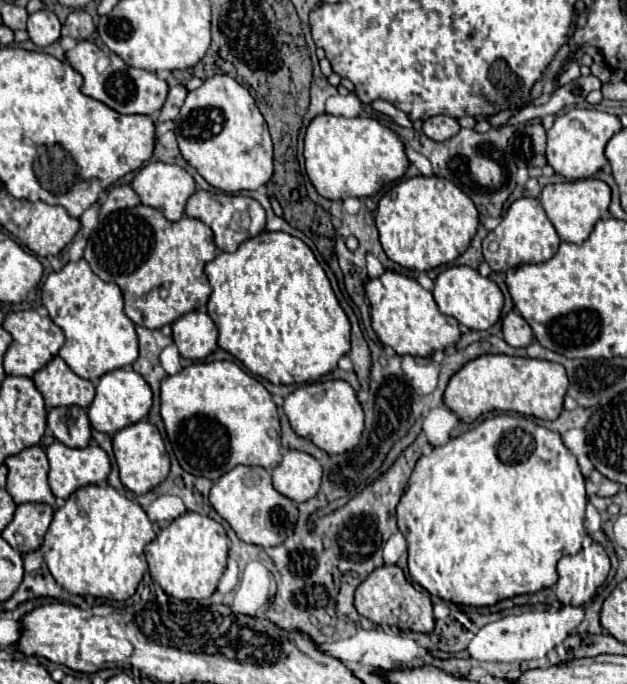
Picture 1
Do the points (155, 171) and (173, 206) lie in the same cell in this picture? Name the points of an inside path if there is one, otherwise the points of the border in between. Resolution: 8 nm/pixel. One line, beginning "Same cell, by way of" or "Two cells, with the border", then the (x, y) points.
Same cell, by way of (170, 185)

